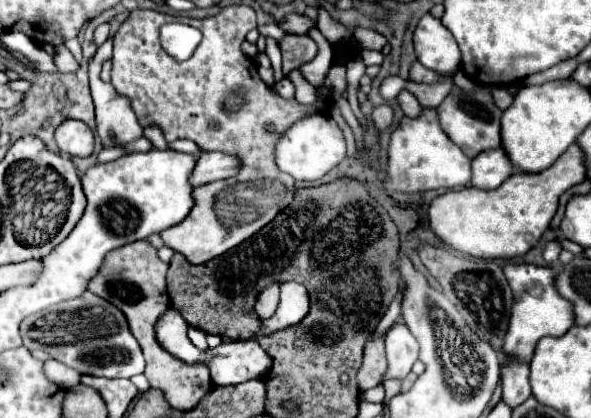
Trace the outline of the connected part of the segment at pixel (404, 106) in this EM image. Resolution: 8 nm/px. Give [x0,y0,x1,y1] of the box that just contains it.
[396,88,420,118]

